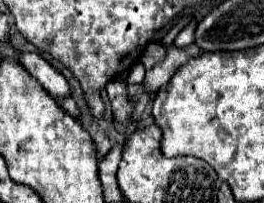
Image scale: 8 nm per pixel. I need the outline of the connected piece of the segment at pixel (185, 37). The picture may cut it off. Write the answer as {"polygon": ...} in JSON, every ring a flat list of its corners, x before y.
{"polygon":[[192,19,189,25,175,37,175,45,177,47,185,47,185,45,191,45,193,43,193,35,195,35,197,24,197,21]]}

